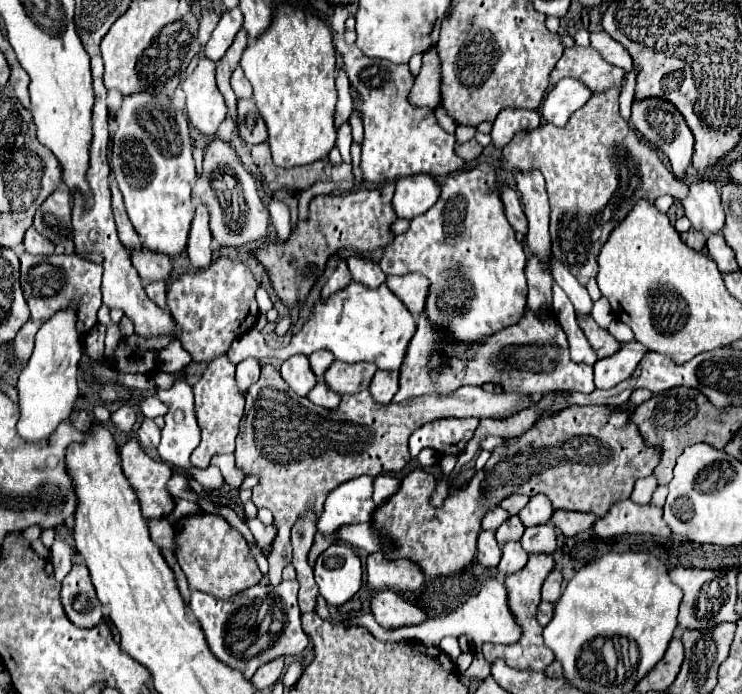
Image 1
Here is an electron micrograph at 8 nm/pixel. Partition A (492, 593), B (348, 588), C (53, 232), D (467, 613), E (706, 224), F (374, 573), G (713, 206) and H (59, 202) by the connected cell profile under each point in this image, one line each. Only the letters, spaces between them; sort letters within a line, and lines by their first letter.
A D
B
C H
E G
F

